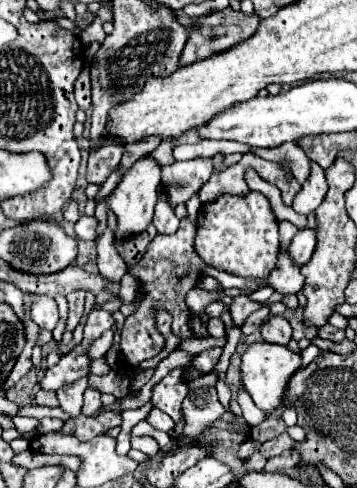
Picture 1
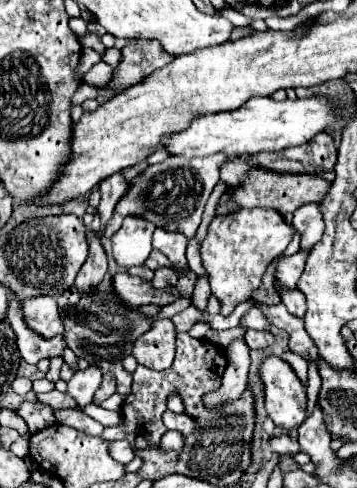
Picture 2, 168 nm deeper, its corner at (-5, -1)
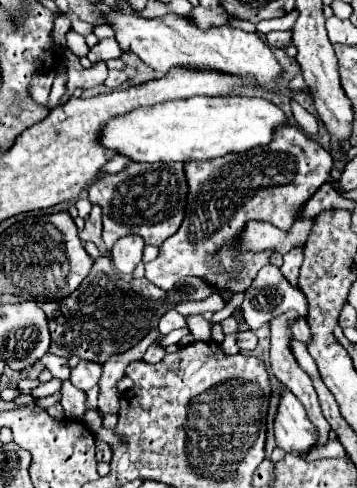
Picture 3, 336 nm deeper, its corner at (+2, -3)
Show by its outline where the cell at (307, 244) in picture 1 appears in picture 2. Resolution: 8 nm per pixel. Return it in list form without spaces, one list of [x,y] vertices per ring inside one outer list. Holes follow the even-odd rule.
[[[299,249],[295,255],[289,255],[289,257],[283,257],[277,265],[277,275],[275,279],[285,285],[285,287],[295,287],[301,273],[303,273],[303,265],[305,265],[305,257],[307,257],[307,249]]]

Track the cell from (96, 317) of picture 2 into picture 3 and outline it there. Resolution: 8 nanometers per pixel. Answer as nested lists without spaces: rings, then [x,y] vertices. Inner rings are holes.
[[[100,257],[94,261],[90,275],[72,295],[60,301],[40,303],[50,325],[50,335],[52,335],[50,351],[66,359],[72,357],[74,351],[74,355],[78,355],[80,359],[104,363],[110,355],[134,347],[144,335],[156,329],[160,317],[172,309],[172,303],[202,301],[214,293],[214,289],[208,287],[202,279],[190,277],[190,279],[180,279],[180,283],[176,283],[176,287],[168,291],[168,303],[156,303],[152,299],[136,295],[136,291],[132,291],[130,287],[130,281],[132,275],[118,273],[110,257]]]

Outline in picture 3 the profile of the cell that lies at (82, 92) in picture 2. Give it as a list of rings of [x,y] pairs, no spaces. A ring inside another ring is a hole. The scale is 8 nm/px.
[[[70,49],[64,51],[64,59],[66,59],[66,67],[68,67],[68,81],[66,81],[66,93],[62,95],[62,103],[66,103],[72,97],[74,89],[78,89],[78,87],[90,89],[90,87],[102,85],[108,75],[108,69],[104,63],[94,63],[90,69],[84,69],[80,65],[80,59]]]

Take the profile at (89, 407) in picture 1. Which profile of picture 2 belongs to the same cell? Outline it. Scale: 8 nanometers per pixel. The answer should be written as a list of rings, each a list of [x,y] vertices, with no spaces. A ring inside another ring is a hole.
[[[103,375],[103,381],[101,381],[99,389],[95,391],[95,399],[93,399],[93,403],[99,405],[101,401],[109,399],[113,393],[115,393],[115,379],[113,379],[111,375]]]

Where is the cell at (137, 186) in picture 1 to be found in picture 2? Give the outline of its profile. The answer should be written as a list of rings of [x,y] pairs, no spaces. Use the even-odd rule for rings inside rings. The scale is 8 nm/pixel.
[[[143,217],[123,219],[121,229],[111,237],[115,261],[125,269],[143,265],[143,261],[151,253],[153,231],[155,231],[155,225],[151,225]]]

